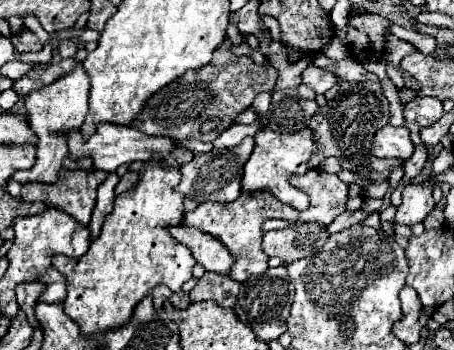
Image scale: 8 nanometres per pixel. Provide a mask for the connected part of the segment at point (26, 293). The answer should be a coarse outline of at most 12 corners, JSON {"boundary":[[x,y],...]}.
{"boundary":[[22,282],[16,286],[20,308],[26,312],[32,326],[38,324],[34,316],[36,298],[46,284]]}

